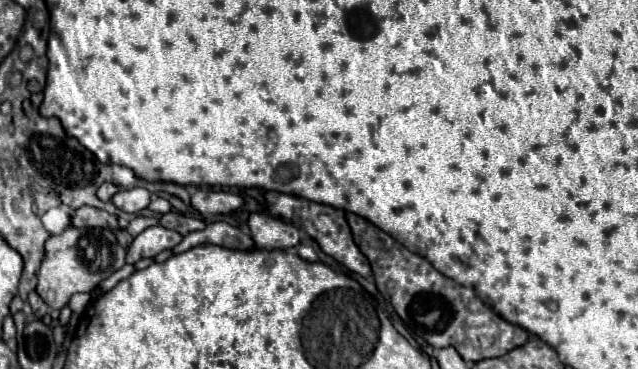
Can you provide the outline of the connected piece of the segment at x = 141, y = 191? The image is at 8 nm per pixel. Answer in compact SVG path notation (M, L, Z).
M131 188L131 190L119 190L113 196L113 204L127 214L139 214L145 210L151 202L151 194L145 188Z

